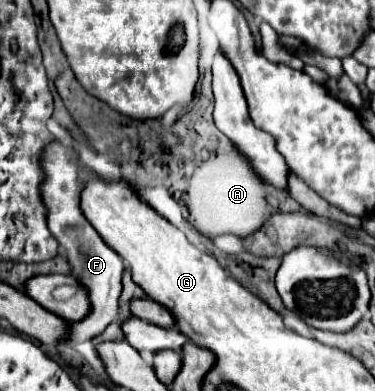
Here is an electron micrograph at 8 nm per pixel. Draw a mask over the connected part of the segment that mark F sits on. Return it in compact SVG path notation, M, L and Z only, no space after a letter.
M51 142L45 152L43 152L43 168L45 168L45 182L41 184L43 192L43 202L49 210L47 222L51 234L59 240L61 250L67 254L71 266L73 266L73 276L83 282L83 286L89 290L91 298L91 312L87 318L79 322L71 322L69 330L69 344L79 344L83 340L91 340L97 334L101 334L115 318L119 312L119 294L121 294L121 274L123 274L123 262L115 250L111 250L103 238L97 234L95 228L87 222L79 208L79 194L85 186L85 168L79 164L71 162L71 152L61 144L61 142Z

